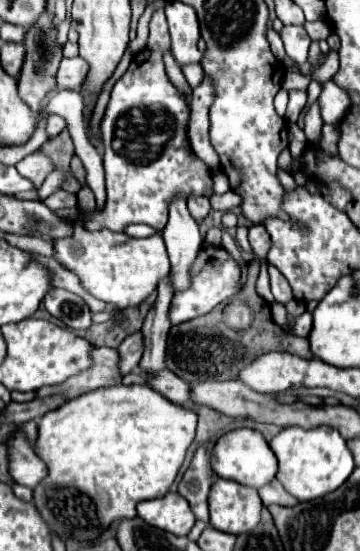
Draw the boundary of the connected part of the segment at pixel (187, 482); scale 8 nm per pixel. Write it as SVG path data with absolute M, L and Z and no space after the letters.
M204 443L194 453L190 467L186 469L178 485L178 493L188 499L196 519L202 519L202 521L208 521L208 491L212 485L212 475L214 473L210 469L210 461L206 455L206 443Z

